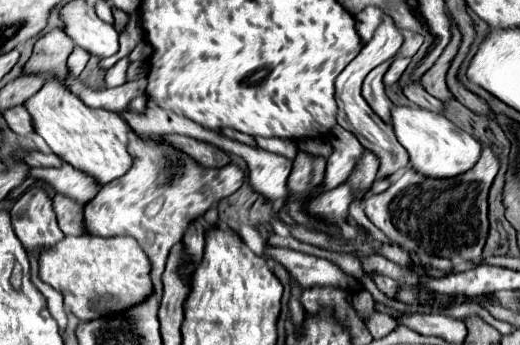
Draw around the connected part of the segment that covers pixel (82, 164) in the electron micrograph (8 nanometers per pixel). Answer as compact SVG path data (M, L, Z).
M49 79L49 83L45 83L25 107L33 115L35 131L47 141L51 151L65 163L93 177L97 185L103 187L131 169L133 157L127 151L129 125L113 111L87 107L81 99L69 93L59 79Z

